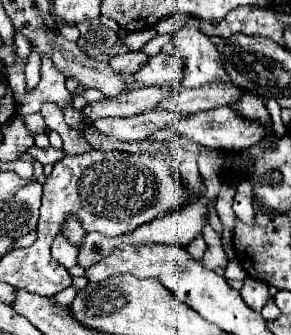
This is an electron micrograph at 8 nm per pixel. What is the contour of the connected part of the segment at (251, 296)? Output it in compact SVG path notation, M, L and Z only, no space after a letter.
M248 276L248 278L244 280L244 288L240 290L240 296L244 298L244 302L246 302L252 310L260 312L262 306L266 304L266 300L270 298L270 294L268 294L268 284L266 284L266 282L260 282L260 280L254 280L254 278Z

